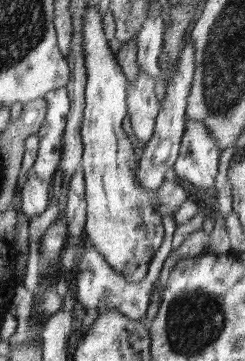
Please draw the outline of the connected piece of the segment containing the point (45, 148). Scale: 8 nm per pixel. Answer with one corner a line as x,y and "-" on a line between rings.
66,88
46,92
43,100
46,101
48,110
46,110
44,122
37,132
39,136
39,151
34,165
28,171
24,187
22,188
21,212
25,214
29,220
34,217
37,218
39,214
44,213
51,202
52,193
50,192
50,186
52,186
55,172
59,170
63,153
63,136
70,110
70,99

